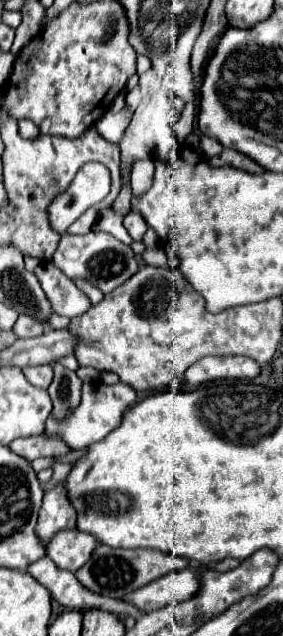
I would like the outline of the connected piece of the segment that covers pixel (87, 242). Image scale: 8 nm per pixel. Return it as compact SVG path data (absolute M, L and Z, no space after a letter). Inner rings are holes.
M92 231L88 235L64 233L62 241L52 257L52 263L70 279L86 277L102 293L110 293L112 289L116 289L118 285L128 281L128 277L132 277L140 269L136 257L134 257L134 251L104 231Z

